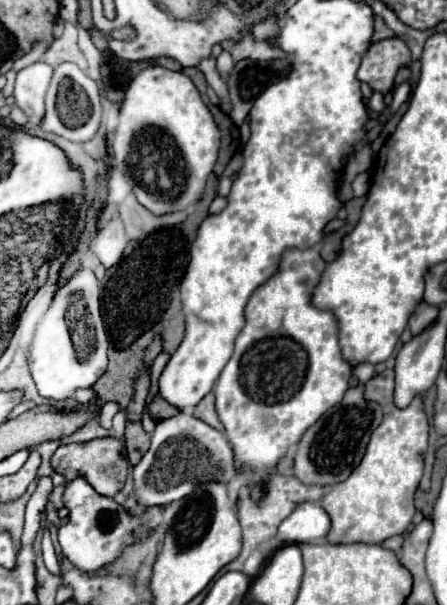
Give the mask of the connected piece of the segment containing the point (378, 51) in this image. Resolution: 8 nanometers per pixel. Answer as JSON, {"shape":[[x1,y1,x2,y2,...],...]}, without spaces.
{"shape":[[401,38,375,42,361,60,357,78,367,82,375,92,387,94,393,86,395,74,401,66,409,66,411,52]]}

